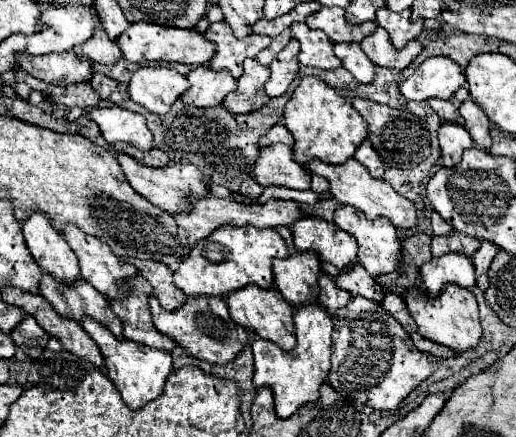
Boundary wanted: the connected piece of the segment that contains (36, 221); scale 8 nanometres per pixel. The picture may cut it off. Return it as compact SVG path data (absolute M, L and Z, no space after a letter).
M34 213L28 221L24 221L22 231L30 255L44 273L64 285L72 285L78 279L80 273L74 251L66 239L52 229L50 221L46 221L42 213Z

